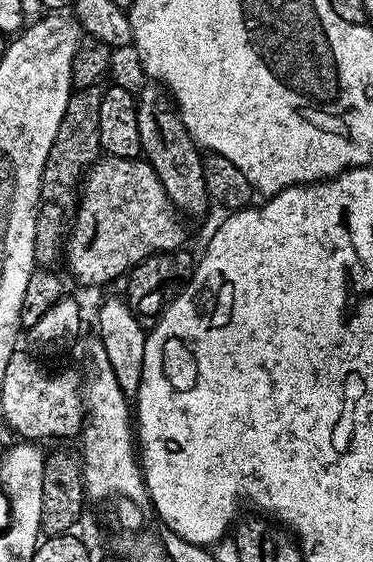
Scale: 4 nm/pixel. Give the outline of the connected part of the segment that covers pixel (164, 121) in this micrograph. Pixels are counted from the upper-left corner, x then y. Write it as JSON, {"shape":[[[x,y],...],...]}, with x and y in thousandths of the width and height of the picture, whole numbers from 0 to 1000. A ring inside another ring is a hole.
{"shape":[[[397,149],[373,160],[373,180],[367,185],[367,205],[373,206],[373,249],[378,251],[378,270],[386,286],[405,292],[405,299],[426,313],[448,349],[461,356],[466,367],[485,375],[488,383],[509,390],[528,388],[536,381],[550,381],[566,372],[560,343],[550,338],[544,320],[544,292],[539,290],[544,274],[525,253],[501,235],[483,203],[475,201],[445,158],[429,149]]]}

